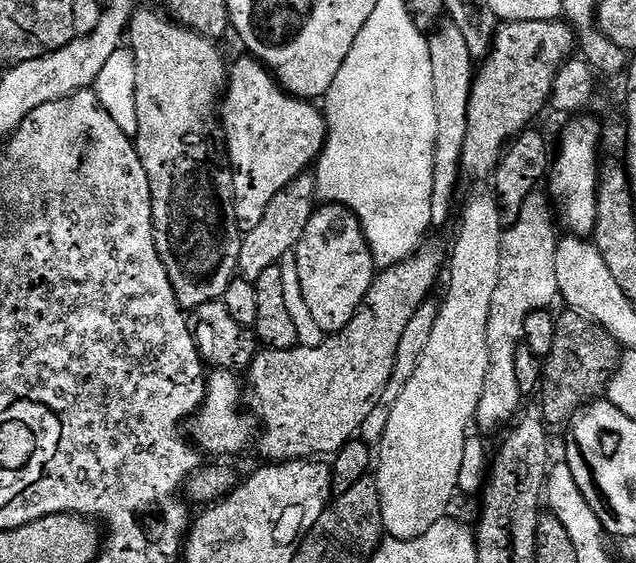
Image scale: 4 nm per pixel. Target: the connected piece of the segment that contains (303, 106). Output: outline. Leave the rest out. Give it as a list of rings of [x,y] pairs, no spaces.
[[[242,55],[238,62],[231,64],[228,69],[228,80],[224,90],[224,96],[220,102],[220,120],[223,129],[226,130],[226,150],[230,156],[230,168],[234,170],[234,206],[236,207],[236,223],[243,234],[252,231],[252,227],[260,224],[260,219],[264,215],[264,211],[268,208],[268,203],[272,203],[272,199],[276,199],[276,195],[280,195],[280,191],[284,191],[284,187],[288,187],[288,183],[292,183],[298,176],[307,172],[317,162],[318,157],[322,153],[322,148],[326,146],[326,118],[323,110],[317,104],[309,101],[299,101],[292,94],[287,93],[281,85],[275,81],[274,76],[270,74],[269,69],[262,65],[249,55]]]

